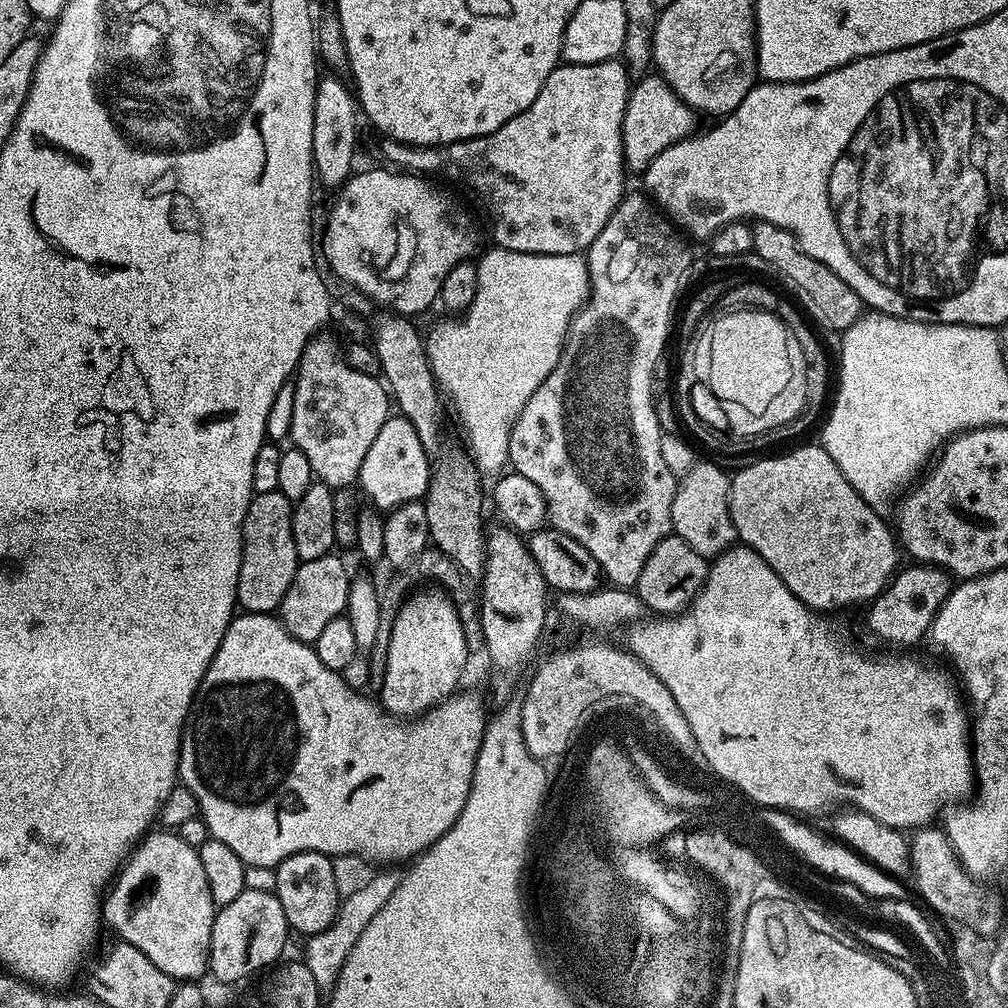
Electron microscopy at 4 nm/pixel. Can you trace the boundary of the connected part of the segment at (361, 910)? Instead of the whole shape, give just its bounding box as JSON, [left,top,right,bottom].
[303,870,401,990]

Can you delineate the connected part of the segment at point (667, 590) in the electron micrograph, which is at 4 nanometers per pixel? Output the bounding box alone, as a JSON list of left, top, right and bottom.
[634,535,709,616]

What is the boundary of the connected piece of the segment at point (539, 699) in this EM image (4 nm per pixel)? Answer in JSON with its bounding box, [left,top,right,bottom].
[520,640,664,762]

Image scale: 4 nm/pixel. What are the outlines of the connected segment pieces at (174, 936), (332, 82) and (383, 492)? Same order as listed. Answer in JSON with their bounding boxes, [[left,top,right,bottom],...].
[[102,830,218,982],[312,74,358,190],[358,414,434,510]]

